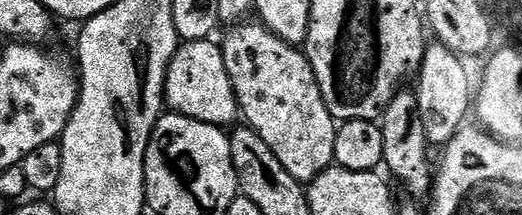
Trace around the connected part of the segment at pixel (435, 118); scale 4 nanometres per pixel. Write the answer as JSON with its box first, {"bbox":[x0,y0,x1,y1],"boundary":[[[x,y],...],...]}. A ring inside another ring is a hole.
{"bbox":[416,42,472,146],"boundary":[[[439,42],[431,43],[424,52],[423,62],[416,82],[420,118],[424,125],[426,141],[432,146],[443,146],[456,136],[465,125],[467,114],[472,108],[470,76],[464,66],[465,61]]]}

